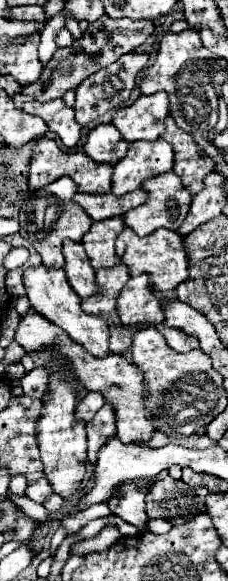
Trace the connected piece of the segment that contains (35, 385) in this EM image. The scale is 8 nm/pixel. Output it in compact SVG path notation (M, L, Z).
M35 368L29 374L25 374L21 378L21 386L23 386L23 394L31 396L31 398L45 398L45 390L47 390L47 370L45 368Z

